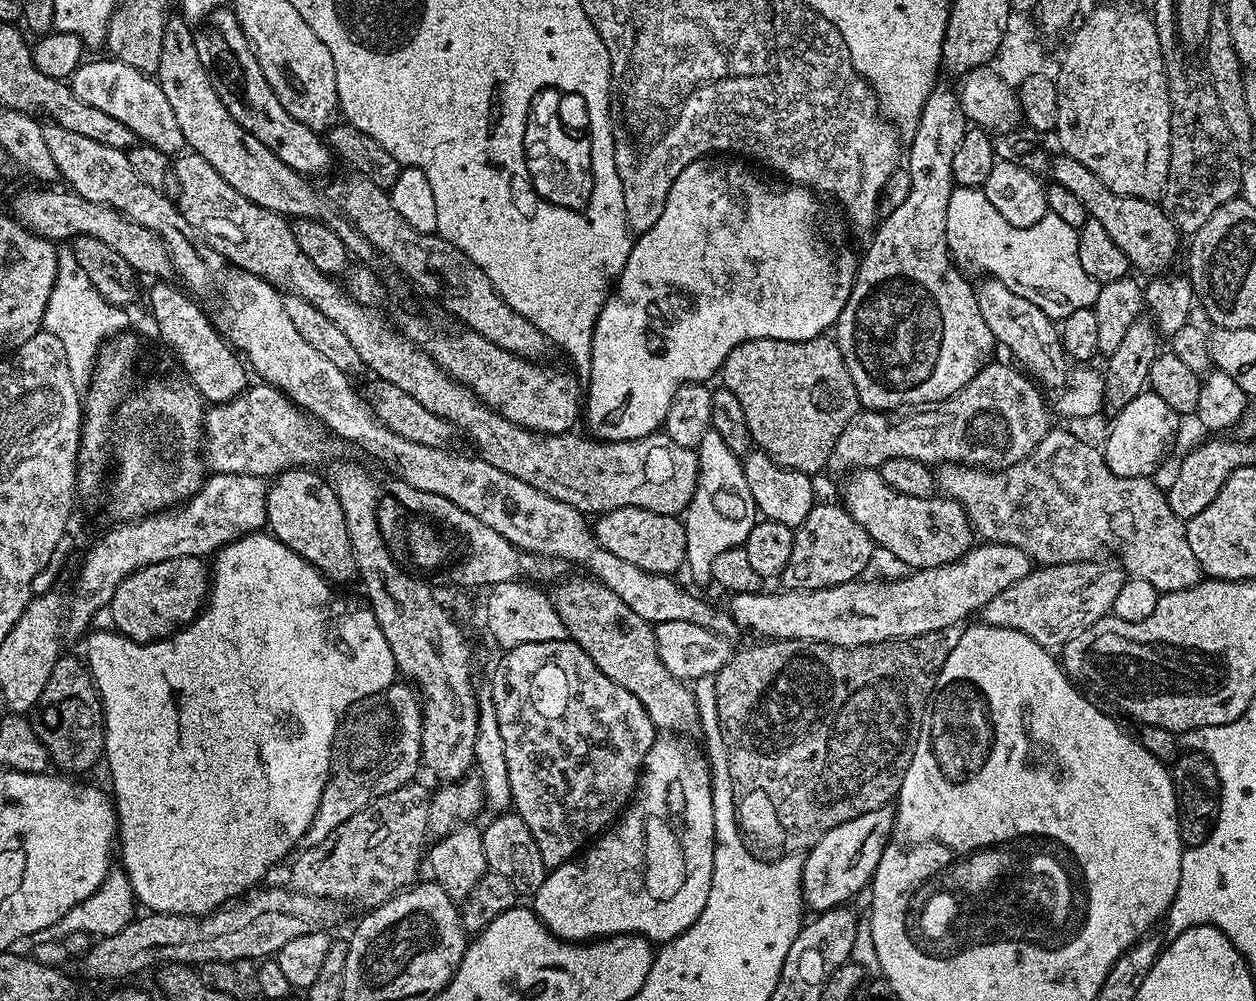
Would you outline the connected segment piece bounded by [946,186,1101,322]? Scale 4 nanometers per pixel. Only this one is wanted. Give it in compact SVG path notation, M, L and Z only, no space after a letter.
M956 186L950 194L950 202L946 210L946 238L949 253L957 261L969 260L974 267L981 268L991 279L1002 281L1013 294L1022 294L1022 298L1034 302L1034 306L1038 306L1056 322L1065 320L1070 314L1074 314L1074 310L1093 307L1101 288L1099 282L1090 278L1086 270L1082 270L1082 262L1078 262L1079 237L1080 233L1077 229L1066 226L1062 218L1051 214L1044 216L1042 222L1034 222L1034 226L1025 228L1010 226L1010 222L1006 222L1006 218L1002 218L1002 214L998 214L998 210L990 206L983 187Z

